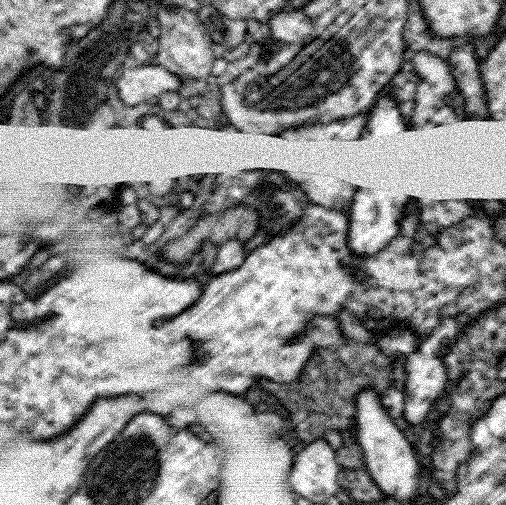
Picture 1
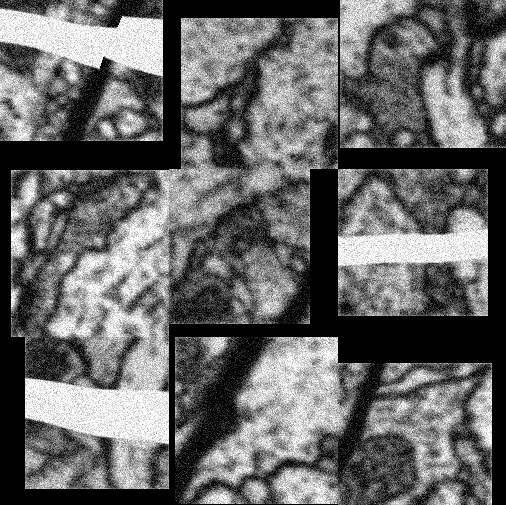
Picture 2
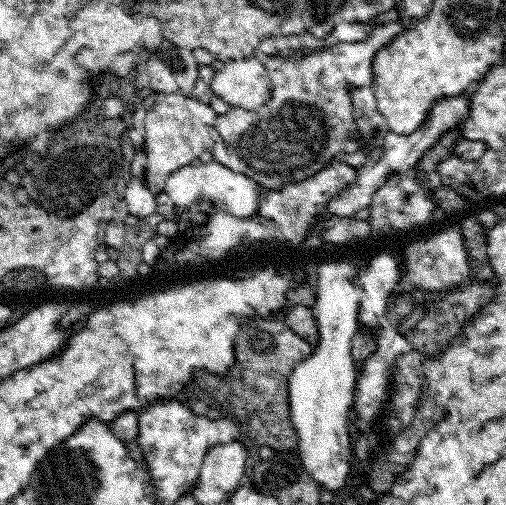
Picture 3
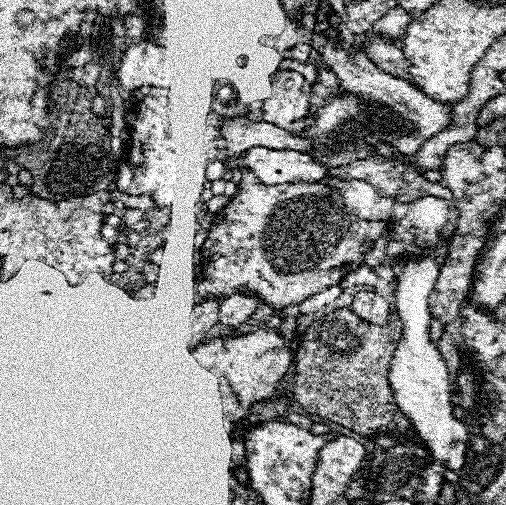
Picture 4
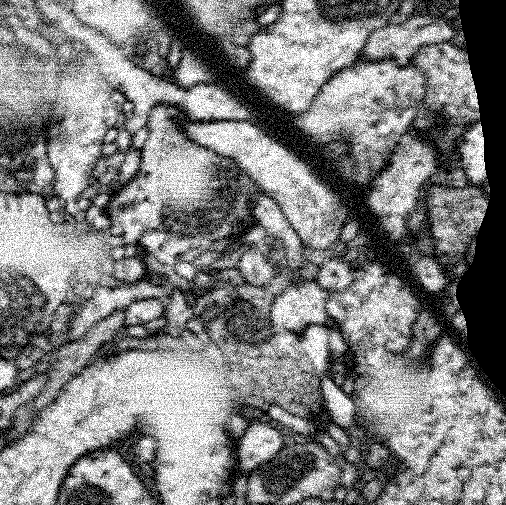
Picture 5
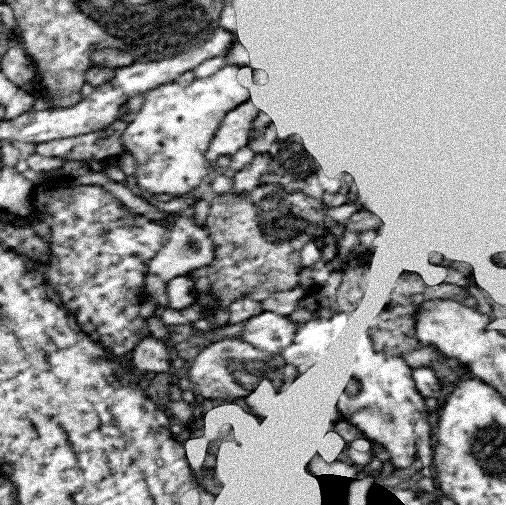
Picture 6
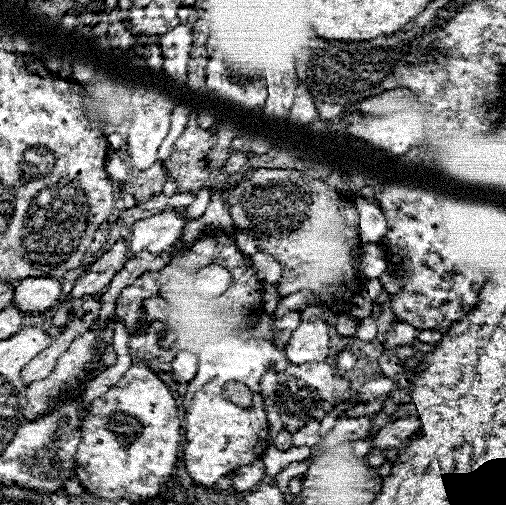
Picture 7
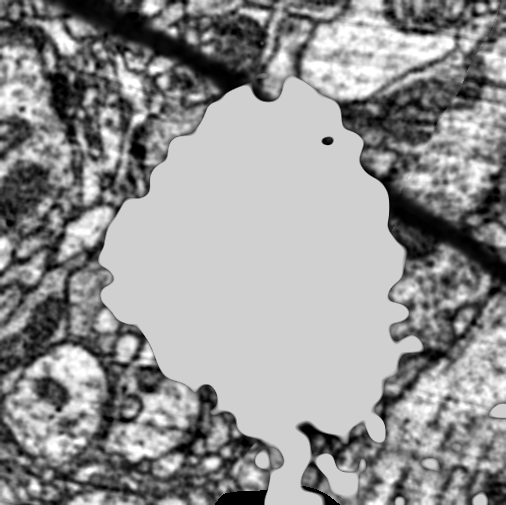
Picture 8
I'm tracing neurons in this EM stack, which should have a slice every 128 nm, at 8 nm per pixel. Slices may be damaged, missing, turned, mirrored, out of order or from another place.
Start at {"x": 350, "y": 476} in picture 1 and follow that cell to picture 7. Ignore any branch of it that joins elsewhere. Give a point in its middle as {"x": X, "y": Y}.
{"x": 303, "y": 395}

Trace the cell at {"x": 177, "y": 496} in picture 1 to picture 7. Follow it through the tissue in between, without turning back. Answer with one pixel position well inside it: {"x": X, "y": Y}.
{"x": 130, "y": 444}

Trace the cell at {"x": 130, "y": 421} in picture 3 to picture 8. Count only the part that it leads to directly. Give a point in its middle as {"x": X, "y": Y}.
{"x": 127, "y": 348}

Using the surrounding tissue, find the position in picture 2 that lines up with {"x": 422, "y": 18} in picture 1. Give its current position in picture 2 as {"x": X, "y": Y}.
{"x": 480, "y": 429}

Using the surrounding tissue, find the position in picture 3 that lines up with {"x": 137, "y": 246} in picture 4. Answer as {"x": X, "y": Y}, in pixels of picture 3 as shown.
{"x": 119, "y": 258}

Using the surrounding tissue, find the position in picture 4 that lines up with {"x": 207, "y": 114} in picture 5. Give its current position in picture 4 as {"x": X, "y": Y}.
{"x": 291, "y": 152}

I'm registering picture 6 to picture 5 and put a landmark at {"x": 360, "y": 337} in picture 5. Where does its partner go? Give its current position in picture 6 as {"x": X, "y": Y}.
{"x": 124, "y": 272}

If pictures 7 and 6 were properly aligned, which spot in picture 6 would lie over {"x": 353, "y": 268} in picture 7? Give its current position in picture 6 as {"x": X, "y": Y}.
{"x": 215, "y": 260}

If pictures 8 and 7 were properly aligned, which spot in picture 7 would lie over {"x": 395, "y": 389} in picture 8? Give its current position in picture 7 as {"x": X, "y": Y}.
{"x": 431, "y": 346}

